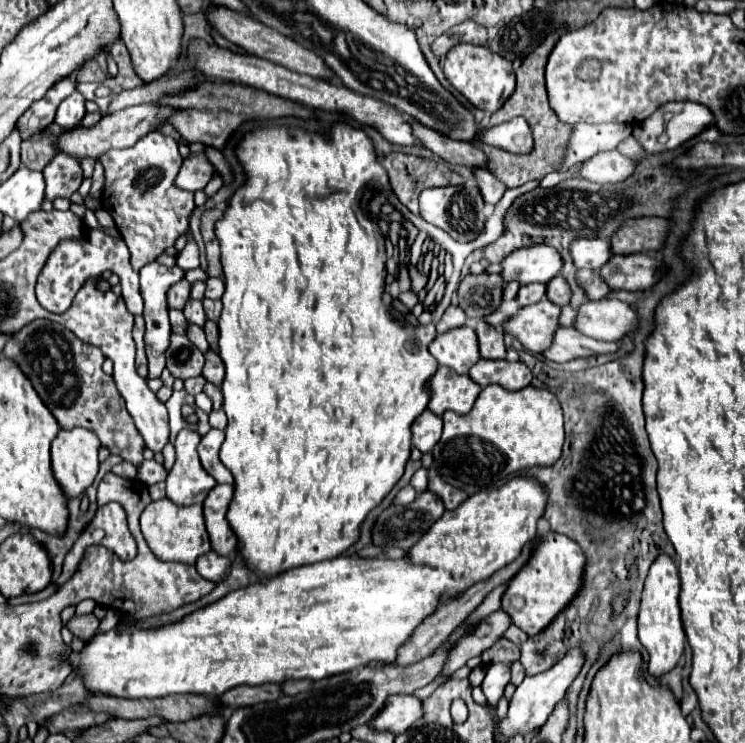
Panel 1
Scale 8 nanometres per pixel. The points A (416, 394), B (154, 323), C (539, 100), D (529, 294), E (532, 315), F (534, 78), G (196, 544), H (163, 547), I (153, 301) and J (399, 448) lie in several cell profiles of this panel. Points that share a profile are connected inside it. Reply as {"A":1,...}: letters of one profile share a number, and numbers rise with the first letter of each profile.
{"A":1,"B":2,"C":3,"D":4,"E":5,"F":3,"G":6,"H":6,"I":2,"J":1}

